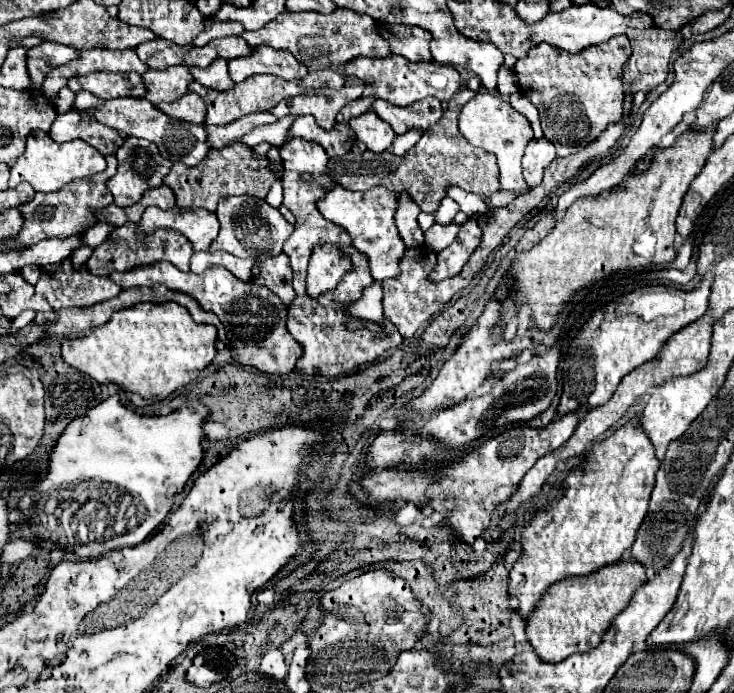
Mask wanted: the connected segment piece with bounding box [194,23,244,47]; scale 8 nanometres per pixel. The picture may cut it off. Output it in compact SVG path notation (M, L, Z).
M212 23L208 29L204 29L196 39L194 45L196 47L204 47L210 39L218 39L218 37L228 37L228 35L242 35L244 29L238 23Z

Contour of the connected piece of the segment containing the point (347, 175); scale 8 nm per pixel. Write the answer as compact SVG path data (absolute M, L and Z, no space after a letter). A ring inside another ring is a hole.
M450 99L440 123L430 127L424 135L422 135L422 131L420 133L408 131L406 135L396 135L394 143L392 143L394 155L390 151L382 151L382 153L364 151L360 155L348 153L344 157L336 157L336 159L328 161L328 175L334 179L336 185L366 191L366 189L370 189L370 179L372 179L372 187L382 185L394 193L408 191L412 195L412 199L420 207L416 207L416 203L412 203L412 199L408 199L408 195L400 195L398 209L394 215L398 231L400 231L406 247L420 247L424 243L424 233L418 227L416 217L418 217L420 209L426 213L434 213L438 209L440 201L446 197L448 185L458 185L460 189L476 193L480 197L488 197L488 195L496 193L500 187L496 157L480 147L470 145L458 131L458 115L460 115L460 107L462 107L460 103L462 103L462 99Z

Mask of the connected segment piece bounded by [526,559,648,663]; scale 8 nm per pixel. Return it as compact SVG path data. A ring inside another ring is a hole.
M630 559L608 565L586 577L570 577L554 583L528 619L528 643L532 649L536 649L536 655L548 663L558 663L572 653L584 653L598 647L600 639L604 639L604 631L608 631L608 625L612 625L612 619L624 607L628 607L634 591L638 591L638 587L646 581L648 575L644 567Z

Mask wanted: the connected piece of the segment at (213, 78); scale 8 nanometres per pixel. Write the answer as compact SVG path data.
M216 59L206 69L190 67L190 73L192 73L194 81L198 81L198 83L210 87L210 89L226 91L226 89L232 89L234 87L234 81L228 75L228 61L226 59Z

